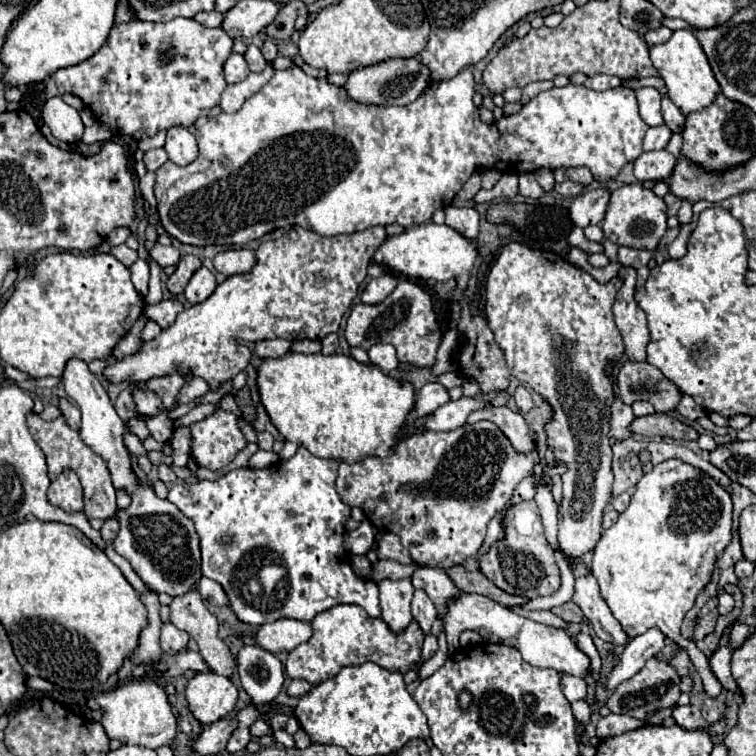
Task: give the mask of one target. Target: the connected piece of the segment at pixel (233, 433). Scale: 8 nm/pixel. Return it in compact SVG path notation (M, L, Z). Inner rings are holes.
M217 410L189 428L193 438L191 454L199 466L209 470L221 470L231 464L247 444L237 426L237 418L225 410Z

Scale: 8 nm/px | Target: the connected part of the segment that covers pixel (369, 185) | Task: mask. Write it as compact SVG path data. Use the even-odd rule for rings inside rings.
M291 66L287 70L275 70L273 78L251 98L245 100L245 104L233 112L221 112L215 118L209 118L203 126L197 128L195 138L199 144L199 156L195 162L187 164L187 166L177 166L171 160L167 160L155 174L157 174L157 184L155 184L155 196L157 196L157 212L161 218L163 228L177 238L183 244L193 244L193 246L209 246L209 244L237 244L243 246L251 240L263 238L265 234L269 234L271 230L277 228L285 228L285 226L301 226L307 230L313 230L321 236L337 236L337 234L351 234L351 232L359 232L371 226L385 226L385 224L401 224L403 228L409 226L417 226L423 222L429 222L433 212L439 208L445 208L451 204L453 196L463 188L463 184L477 172L477 170L497 170L503 174L523 174L523 172L535 172L537 168L571 168L571 166L585 166L591 170L593 178L601 184L611 182L619 170L627 164L633 162L641 156L641 144L643 144L643 136L647 132L649 126L645 126L645 122L639 116L637 110L637 96L635 90L619 86L613 90L605 90L605 92L595 92L595 90L587 90L585 86L577 86L577 84L569 84L565 88L551 88L547 92L541 92L539 96L535 96L533 100L529 100L517 114L511 116L503 116L499 120L495 120L493 124L485 124L479 118L479 112L473 104L473 94L475 94L475 80L473 74L465 68L461 70L457 76L447 78L443 82L439 82L437 86L429 88L423 96L419 96L415 102L407 104L407 106L369 106L369 104L361 104L361 102L353 102L347 96L347 90L343 86L335 86L329 84L327 80L319 80L319 78L311 78L307 76L299 66ZM373 120L381 120L381 128L375 130L373 128Z

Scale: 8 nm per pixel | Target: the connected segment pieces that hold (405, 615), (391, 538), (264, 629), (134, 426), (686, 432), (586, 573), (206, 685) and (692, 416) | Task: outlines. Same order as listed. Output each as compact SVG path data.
M409 578L381 580L377 582L377 586L379 586L379 600L381 600L381 618L395 634L403 634L413 620L409 602L413 598L415 588L411 580Z
M383 532L383 538L377 548L377 556L379 556L379 560L389 558L389 560L397 560L401 564L413 562L409 556L409 550L405 550L405 546L401 546L401 538L397 538L397 534L393 534L393 532Z
M281 618L275 622L265 622L257 632L257 644L269 652L291 652L299 644L313 636L313 628L307 622L297 622L293 618Z
M133 416L133 418L129 418L129 420L125 422L125 426L127 426L127 430L129 430L129 432L133 432L135 436L139 436L141 440L149 436L149 430L147 430L147 426L145 426L145 422L143 422L143 420L139 420L137 416Z
M651 414L643 418L635 418L631 424L633 434L643 436L661 436L661 438L675 438L675 440L697 440L699 432L693 426L683 424L679 418L669 414Z
M565 558L571 566L571 572L575 576L575 594L573 602L581 608L585 618L591 622L595 634L609 644L615 646L625 646L627 644L627 634L621 630L619 622L613 618L609 606L599 594L599 586L595 576L591 576L591 570L581 558Z
M215 672L195 674L187 682L187 704L191 714L203 724L209 726L227 716L237 702L237 686Z
M683 394L681 402L677 404L675 410L677 410L681 416L689 418L689 420L697 420L699 416L705 416L705 414L707 414L707 412L705 412L701 406L697 406L697 404L693 402L693 398L689 398L687 394Z

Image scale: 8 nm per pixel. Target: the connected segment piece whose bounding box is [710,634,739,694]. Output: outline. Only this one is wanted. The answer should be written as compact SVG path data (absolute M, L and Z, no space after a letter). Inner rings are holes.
M723 634L719 650L711 656L710 667L711 670L715 672L715 676L719 678L719 682L721 682L729 692L737 694L737 692L739 692L739 686L737 686L735 678L731 676L731 652L729 652L727 642L729 642L729 636Z

